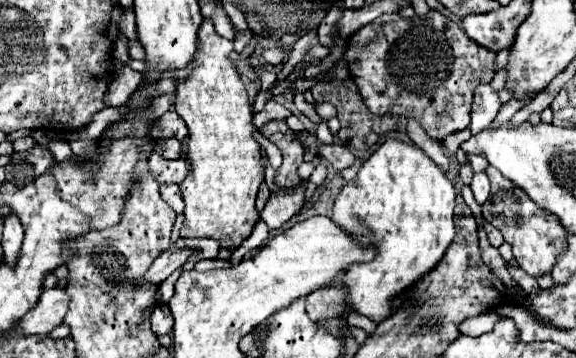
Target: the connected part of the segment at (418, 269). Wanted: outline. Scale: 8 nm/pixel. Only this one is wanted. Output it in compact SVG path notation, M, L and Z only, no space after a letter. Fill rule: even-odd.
M387 139L379 145L379 149L363 163L355 179L347 181L339 195L335 197L333 205L333 217L339 227L343 227L347 233L361 237L365 233L363 229L369 229L373 233L373 239L359 239L361 243L373 241L377 247L377 255L369 263L353 263L335 283L343 283L349 287L347 301L355 307L357 313L367 315L375 323L379 319L387 319L387 303L391 301L391 295L397 295L397 291L403 291L407 283L415 283L423 271L431 271L435 263L443 257L443 251L451 245L455 237L453 227L453 209L455 209L455 187L451 183L451 173L443 171L429 155L425 155L415 143L407 143L401 139ZM357 219L365 221L365 227L357 223Z

